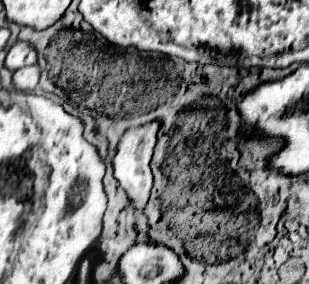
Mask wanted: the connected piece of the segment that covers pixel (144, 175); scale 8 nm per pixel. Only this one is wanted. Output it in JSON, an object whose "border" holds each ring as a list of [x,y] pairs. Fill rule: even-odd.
{"border":[[[148,123],[142,125],[138,129],[128,129],[128,133],[124,133],[124,137],[118,143],[118,151],[114,155],[114,177],[118,179],[118,183],[124,187],[128,199],[130,199],[130,207],[134,209],[134,229],[136,229],[136,243],[156,243],[156,239],[152,239],[150,235],[150,227],[148,227],[148,219],[146,219],[146,203],[150,197],[150,189],[152,189],[152,173],[150,173],[150,157],[152,157],[152,149],[156,145],[156,131],[158,131],[158,123]]]}

